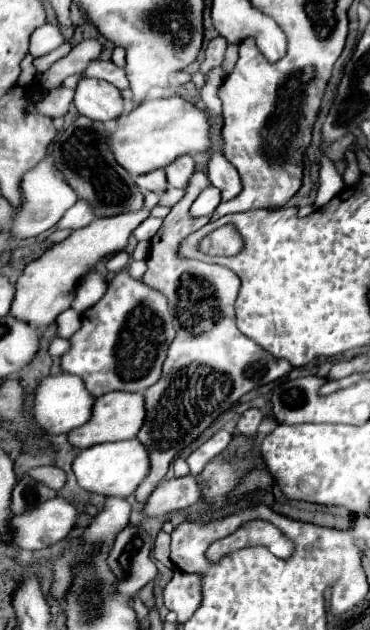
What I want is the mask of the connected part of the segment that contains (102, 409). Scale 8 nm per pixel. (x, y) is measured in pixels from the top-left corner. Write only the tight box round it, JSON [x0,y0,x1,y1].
[69,392,145,448]

